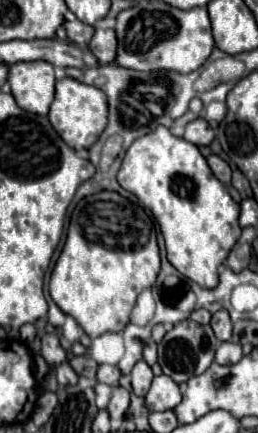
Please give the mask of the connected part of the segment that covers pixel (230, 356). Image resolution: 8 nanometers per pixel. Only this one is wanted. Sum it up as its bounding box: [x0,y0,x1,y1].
[216,341,242,365]

